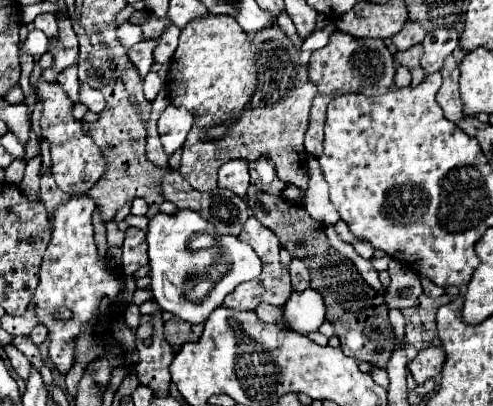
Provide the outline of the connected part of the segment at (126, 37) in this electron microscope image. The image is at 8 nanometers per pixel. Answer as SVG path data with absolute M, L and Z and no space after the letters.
M122 23L118 27L118 41L122 41L122 45L128 49L132 45L136 45L142 39L142 27L134 25L134 23Z

